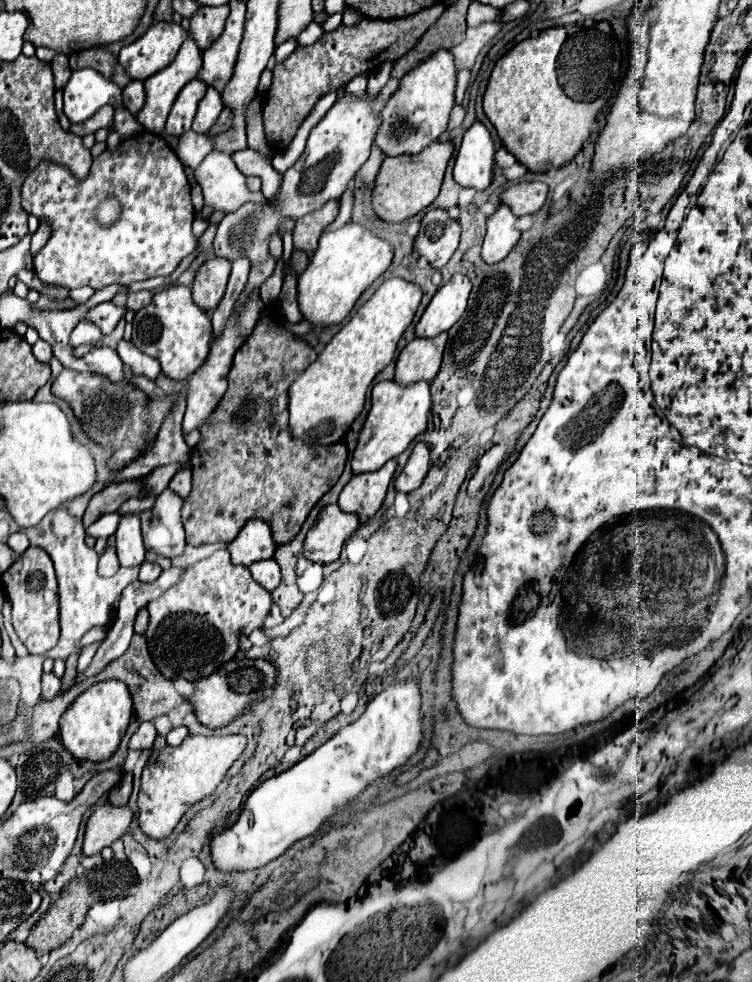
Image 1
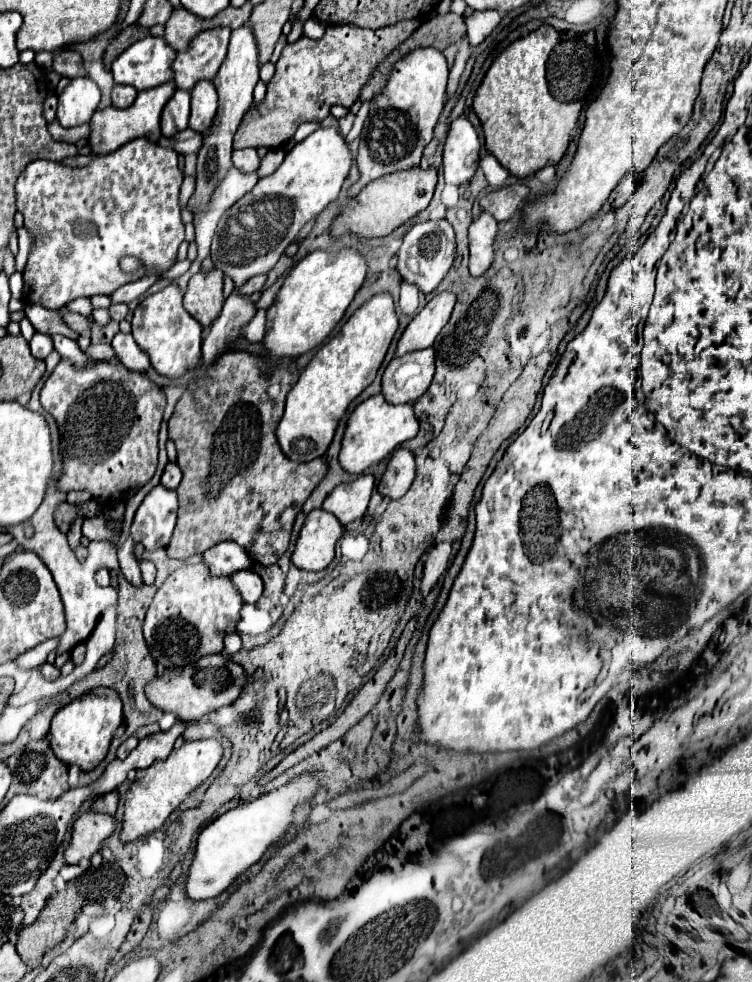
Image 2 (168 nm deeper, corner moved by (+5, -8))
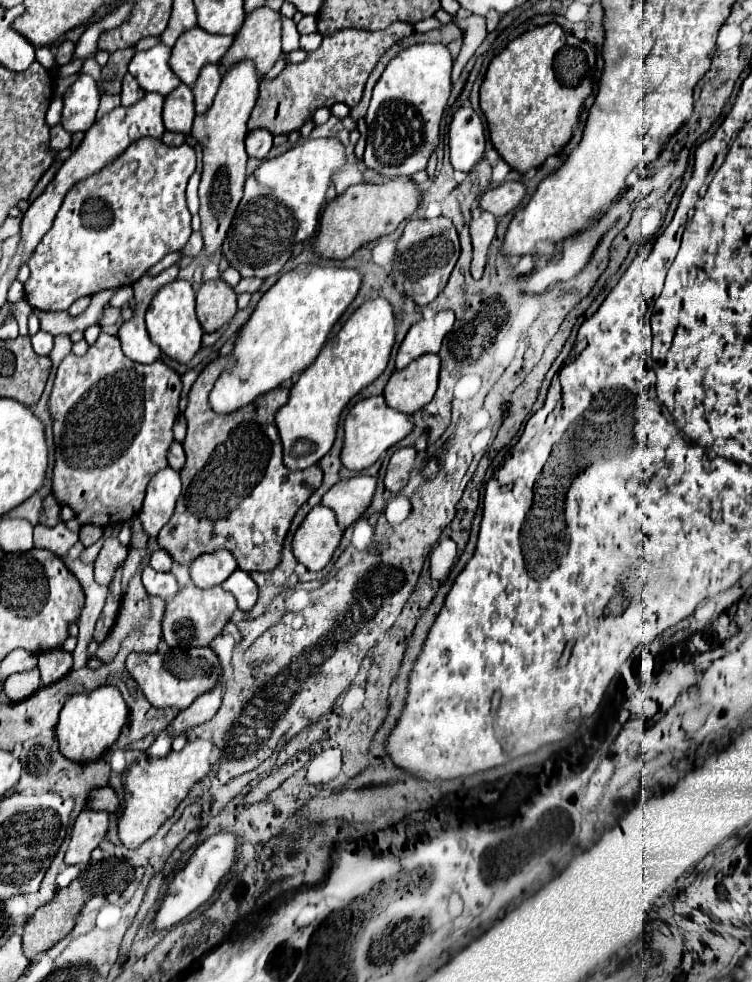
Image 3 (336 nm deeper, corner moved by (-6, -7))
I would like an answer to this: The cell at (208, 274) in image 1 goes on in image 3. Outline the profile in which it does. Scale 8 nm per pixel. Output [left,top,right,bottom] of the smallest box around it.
[197,281,237,333]

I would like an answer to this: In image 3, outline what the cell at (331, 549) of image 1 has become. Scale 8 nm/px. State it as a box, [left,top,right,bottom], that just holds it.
[293,505,343,571]

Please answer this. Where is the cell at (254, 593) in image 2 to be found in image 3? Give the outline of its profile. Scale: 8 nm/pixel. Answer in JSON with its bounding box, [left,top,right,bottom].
[221,569,257,611]

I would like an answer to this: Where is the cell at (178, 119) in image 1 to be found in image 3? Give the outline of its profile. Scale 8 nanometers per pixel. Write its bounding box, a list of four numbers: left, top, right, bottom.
[163,85,195,135]

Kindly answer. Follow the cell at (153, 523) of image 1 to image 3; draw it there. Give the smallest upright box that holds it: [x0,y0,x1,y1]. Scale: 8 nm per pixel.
[139,467,181,537]

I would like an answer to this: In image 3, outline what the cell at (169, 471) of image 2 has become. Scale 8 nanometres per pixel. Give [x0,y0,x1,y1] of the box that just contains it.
[167,441,185,471]

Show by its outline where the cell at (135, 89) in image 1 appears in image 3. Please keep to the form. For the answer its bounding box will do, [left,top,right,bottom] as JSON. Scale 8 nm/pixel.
[121,73,145,107]

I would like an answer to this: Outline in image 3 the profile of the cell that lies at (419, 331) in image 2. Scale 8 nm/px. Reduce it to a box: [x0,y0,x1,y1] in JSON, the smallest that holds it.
[395,311,455,369]

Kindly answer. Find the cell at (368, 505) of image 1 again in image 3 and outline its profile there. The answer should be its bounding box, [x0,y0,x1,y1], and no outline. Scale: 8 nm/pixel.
[321,475,375,527]

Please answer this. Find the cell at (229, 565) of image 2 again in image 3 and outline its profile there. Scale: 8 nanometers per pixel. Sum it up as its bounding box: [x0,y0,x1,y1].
[191,551,237,589]

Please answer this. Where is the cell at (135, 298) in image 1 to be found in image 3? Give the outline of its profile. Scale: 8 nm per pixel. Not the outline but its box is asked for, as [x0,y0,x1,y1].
[99,307,121,327]

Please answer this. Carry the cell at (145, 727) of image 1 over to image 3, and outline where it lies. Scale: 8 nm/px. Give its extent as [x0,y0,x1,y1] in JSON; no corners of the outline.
[117,739,213,849]

